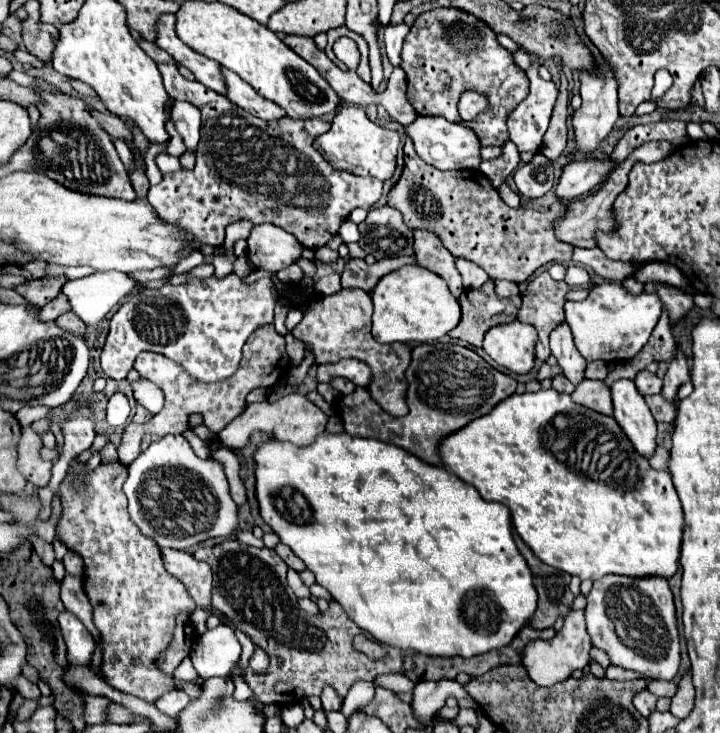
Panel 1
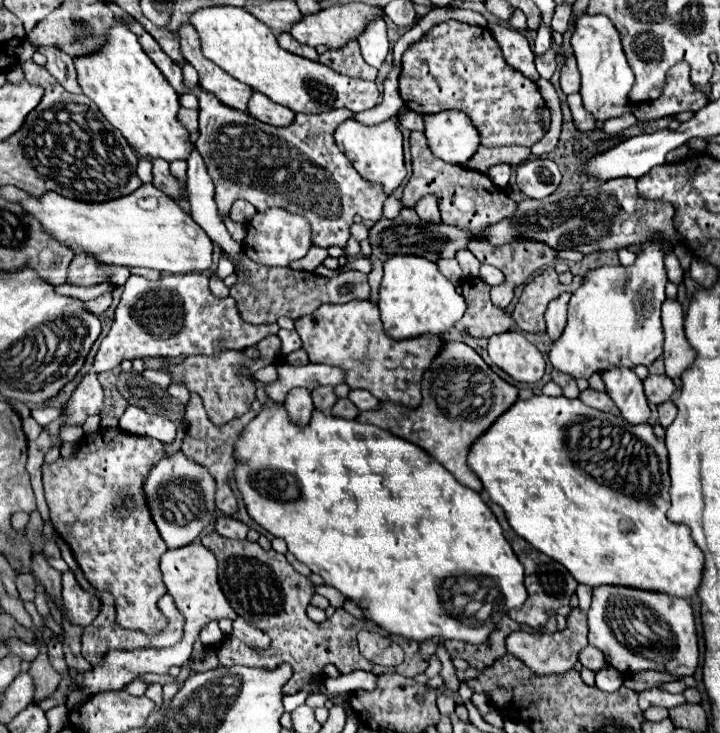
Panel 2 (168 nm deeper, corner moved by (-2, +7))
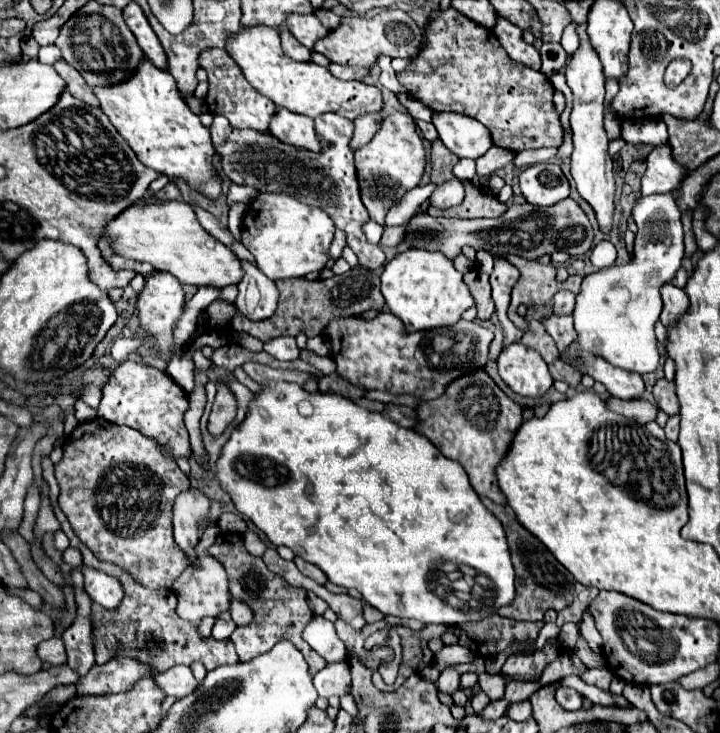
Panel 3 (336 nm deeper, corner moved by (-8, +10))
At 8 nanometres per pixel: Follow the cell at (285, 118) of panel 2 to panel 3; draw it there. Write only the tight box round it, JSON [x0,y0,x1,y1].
[270,110,322,150]

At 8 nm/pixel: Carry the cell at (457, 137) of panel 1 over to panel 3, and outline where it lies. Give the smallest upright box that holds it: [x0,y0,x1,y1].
[432,112,492,158]

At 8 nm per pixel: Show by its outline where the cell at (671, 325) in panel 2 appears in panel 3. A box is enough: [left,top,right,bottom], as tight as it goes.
[660,284,688,326]

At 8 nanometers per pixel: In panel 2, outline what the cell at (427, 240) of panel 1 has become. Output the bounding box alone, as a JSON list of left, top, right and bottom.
[414,197,440,223]

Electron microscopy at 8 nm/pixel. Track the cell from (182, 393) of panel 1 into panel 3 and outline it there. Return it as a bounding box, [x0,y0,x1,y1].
[208,384,236,436]

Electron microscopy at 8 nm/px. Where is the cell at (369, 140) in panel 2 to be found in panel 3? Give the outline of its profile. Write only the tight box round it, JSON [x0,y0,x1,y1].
[354,112,426,226]

